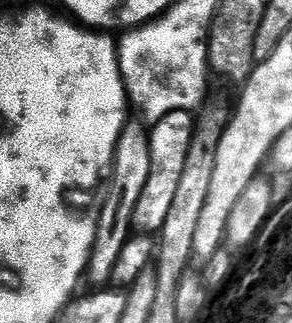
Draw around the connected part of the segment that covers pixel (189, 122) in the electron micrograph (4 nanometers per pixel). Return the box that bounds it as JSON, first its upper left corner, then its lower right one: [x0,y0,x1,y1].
[132,111,195,234]

